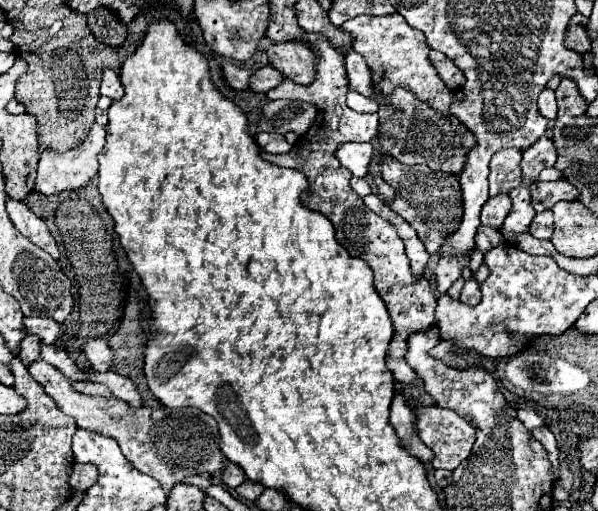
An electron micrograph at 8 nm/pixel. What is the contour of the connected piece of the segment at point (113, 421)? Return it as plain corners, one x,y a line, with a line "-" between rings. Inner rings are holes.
37,360
29,366
29,374
35,378
35,382
39,382
45,390
47,396
51,396
57,404
57,408
61,412
65,412
67,416
73,416
77,420
77,428
89,430
89,432
97,432
103,436
109,436
113,440
117,440
123,456
129,460
129,464
133,468
137,468
143,474
153,476
155,480
161,482
161,486
165,488
165,494
177,484
181,482
185,476
195,476
195,474
215,474
219,470
223,470
223,454
219,450
219,430
217,430
217,422
209,416
203,414
197,408
179,408
179,410
153,410
149,406
141,406
141,408
131,408
129,404
117,400
117,398
101,398
101,396
87,396
87,394
79,394
73,386
71,380
65,378
61,372
57,372
57,368
45,364
43,360

